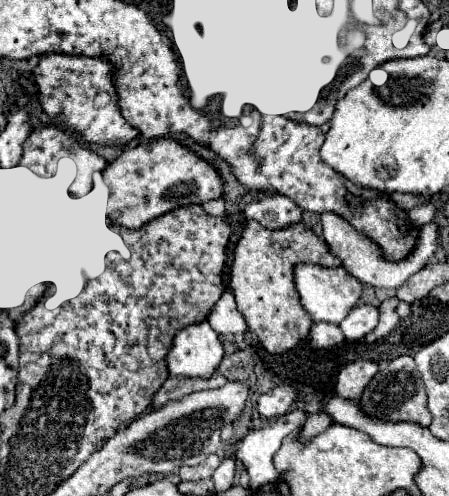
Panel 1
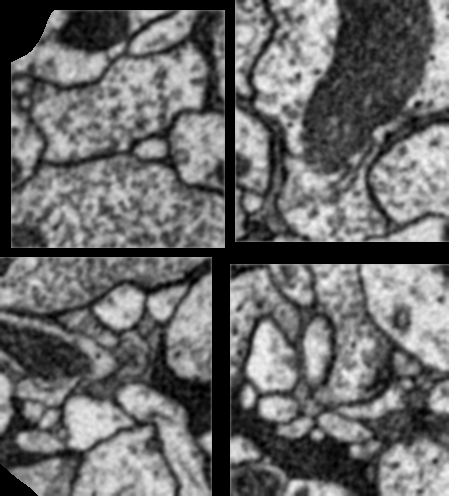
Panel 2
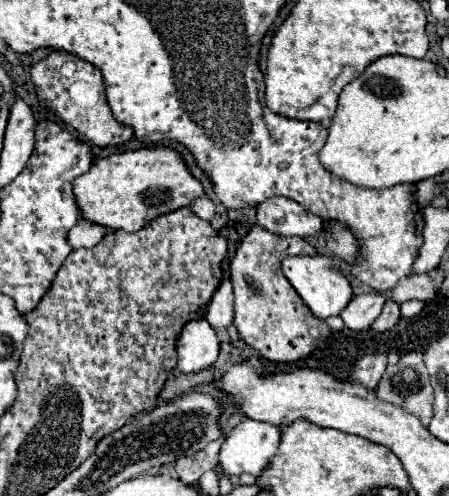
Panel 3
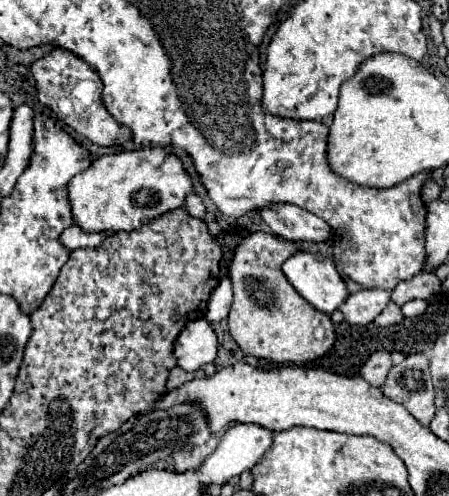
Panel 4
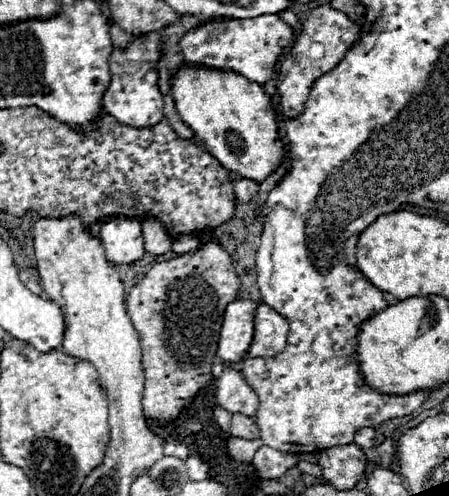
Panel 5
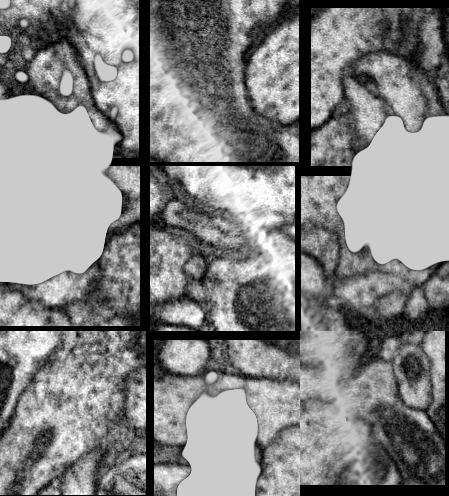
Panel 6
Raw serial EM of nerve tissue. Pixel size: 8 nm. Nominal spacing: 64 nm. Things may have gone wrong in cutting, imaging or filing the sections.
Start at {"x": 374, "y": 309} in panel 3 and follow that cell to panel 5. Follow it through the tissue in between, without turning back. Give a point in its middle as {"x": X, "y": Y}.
{"x": 233, "y": 394}

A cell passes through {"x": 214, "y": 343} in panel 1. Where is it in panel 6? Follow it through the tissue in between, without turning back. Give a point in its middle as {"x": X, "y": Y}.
{"x": 180, "y": 354}

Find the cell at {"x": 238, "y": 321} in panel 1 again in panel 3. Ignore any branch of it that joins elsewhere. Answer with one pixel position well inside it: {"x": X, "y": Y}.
{"x": 220, "y": 314}

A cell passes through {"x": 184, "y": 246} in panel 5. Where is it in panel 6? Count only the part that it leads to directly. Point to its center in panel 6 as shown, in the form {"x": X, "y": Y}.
{"x": 199, "y": 294}

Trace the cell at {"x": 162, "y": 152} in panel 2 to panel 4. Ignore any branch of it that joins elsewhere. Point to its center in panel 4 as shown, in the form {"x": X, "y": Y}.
{"x": 73, "y": 239}

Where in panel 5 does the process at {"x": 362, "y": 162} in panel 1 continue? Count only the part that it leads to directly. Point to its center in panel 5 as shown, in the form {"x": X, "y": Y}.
{"x": 417, "y": 346}

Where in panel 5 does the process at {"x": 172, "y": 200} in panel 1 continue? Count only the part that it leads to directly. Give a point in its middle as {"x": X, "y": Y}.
{"x": 233, "y": 118}

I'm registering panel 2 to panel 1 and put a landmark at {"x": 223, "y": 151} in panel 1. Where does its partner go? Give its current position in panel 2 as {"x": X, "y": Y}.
{"x": 301, "y": 172}

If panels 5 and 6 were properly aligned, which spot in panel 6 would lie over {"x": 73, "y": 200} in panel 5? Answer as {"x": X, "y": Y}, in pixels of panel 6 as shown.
{"x": 124, "y": 377}

